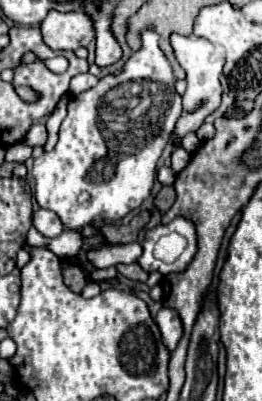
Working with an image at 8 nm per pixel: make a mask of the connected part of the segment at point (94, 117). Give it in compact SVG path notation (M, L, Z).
M142 30L140 40L140 50L128 58L120 74L106 74L94 88L70 98L68 114L58 130L56 148L34 158L34 198L40 208L58 214L64 230L82 230L94 222L120 220L150 196L156 178L156 162L182 114L182 98L174 90L176 78L158 46L158 34L154 30Z

